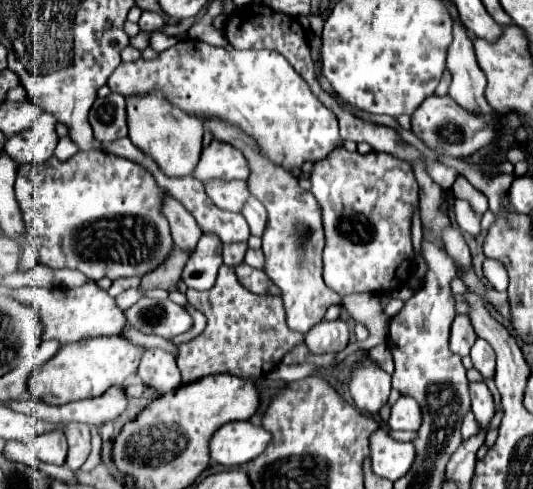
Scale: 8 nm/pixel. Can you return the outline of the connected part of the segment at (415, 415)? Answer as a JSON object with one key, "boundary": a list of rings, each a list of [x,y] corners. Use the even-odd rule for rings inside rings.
{"boundary":[[[399,397],[397,403],[391,407],[389,427],[399,431],[417,431],[421,427],[421,409],[413,397]]]}

